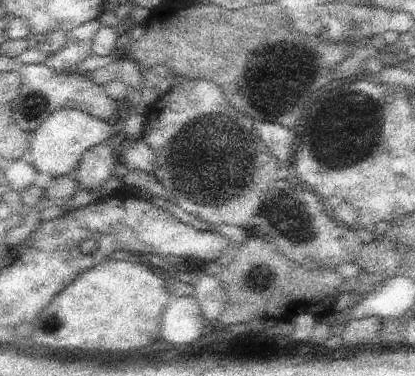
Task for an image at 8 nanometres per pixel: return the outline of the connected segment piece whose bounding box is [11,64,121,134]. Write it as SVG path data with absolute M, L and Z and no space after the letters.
M25 64L17 72L21 76L21 92L11 102L13 120L21 130L25 130L29 134L33 134L47 120L47 116L51 116L55 110L65 110L65 108L87 112L105 122L111 122L111 120L115 122L117 120L115 116L121 118L121 106L107 96L105 88L93 84L89 78L85 78L81 74L73 74L73 76L59 74L53 66L45 66L45 64Z

